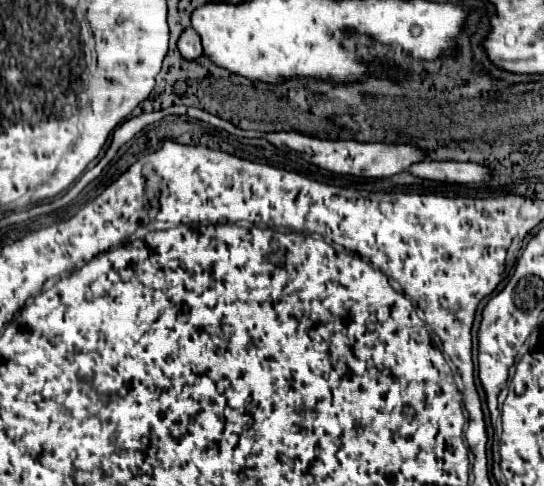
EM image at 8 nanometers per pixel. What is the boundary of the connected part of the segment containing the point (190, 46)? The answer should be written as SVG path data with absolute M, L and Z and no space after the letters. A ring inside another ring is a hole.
M188 27L188 29L182 33L182 37L180 37L180 41L178 41L178 49L180 49L180 55L182 55L184 59L188 59L188 61L194 61L194 59L198 59L198 57L202 55L200 37L198 37L198 33L196 33L192 27Z

